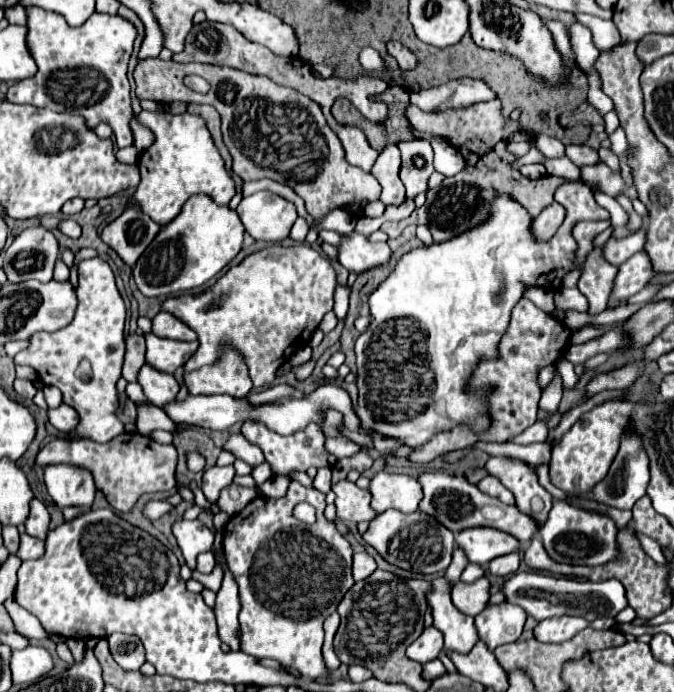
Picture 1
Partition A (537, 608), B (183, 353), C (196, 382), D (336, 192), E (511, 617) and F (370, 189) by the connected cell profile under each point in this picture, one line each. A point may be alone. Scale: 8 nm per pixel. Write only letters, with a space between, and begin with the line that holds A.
A
B
C
D F
E

